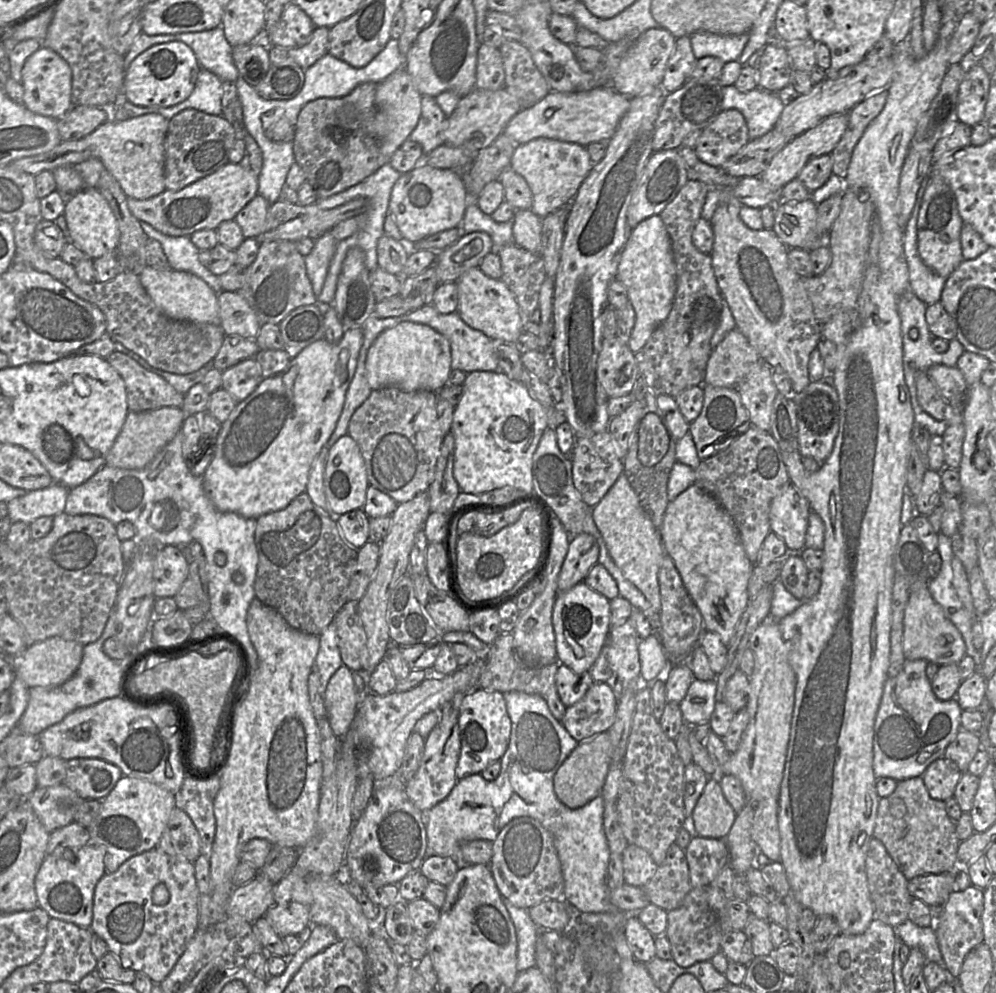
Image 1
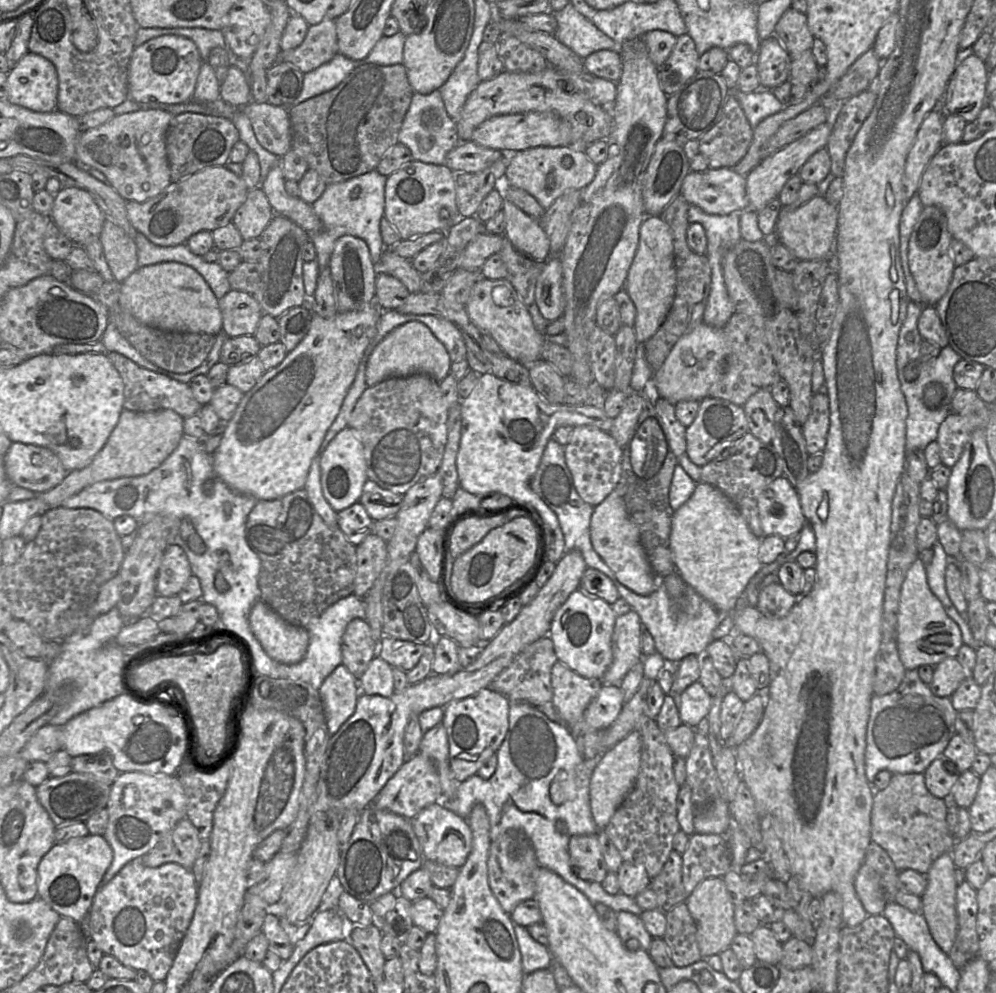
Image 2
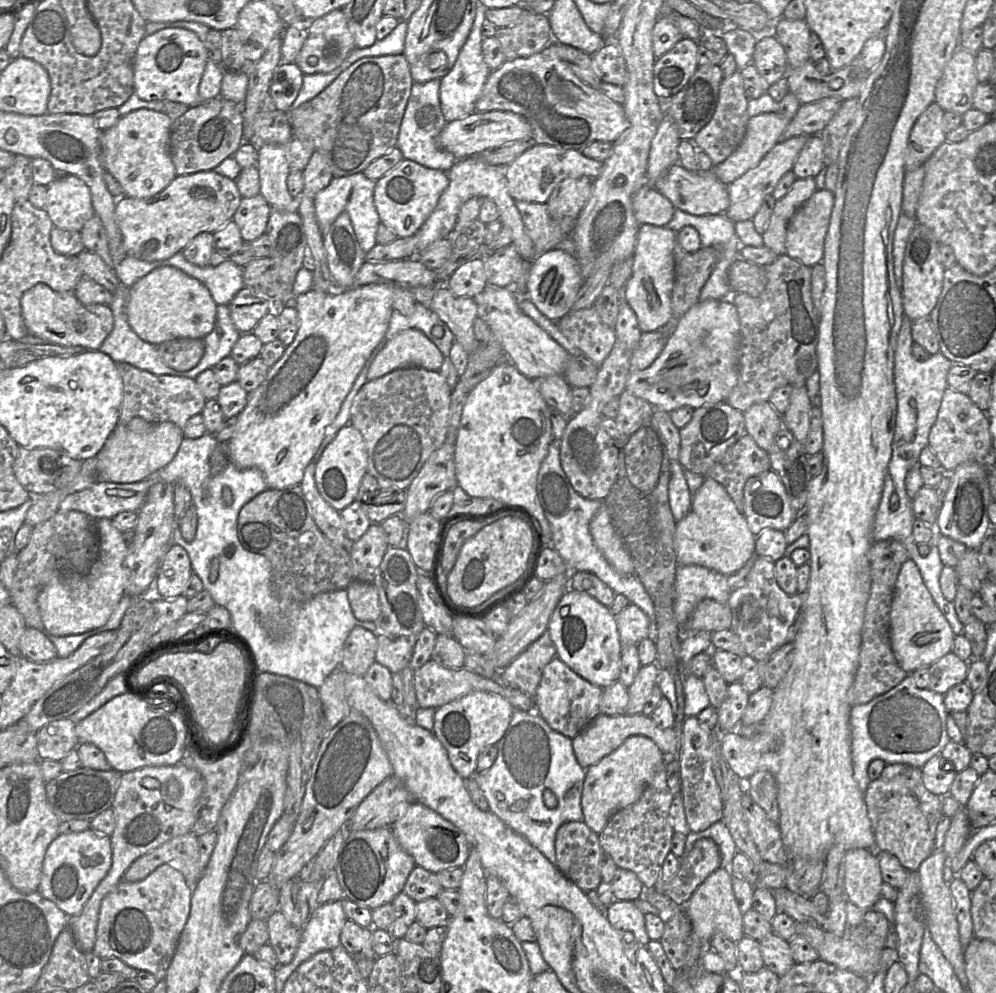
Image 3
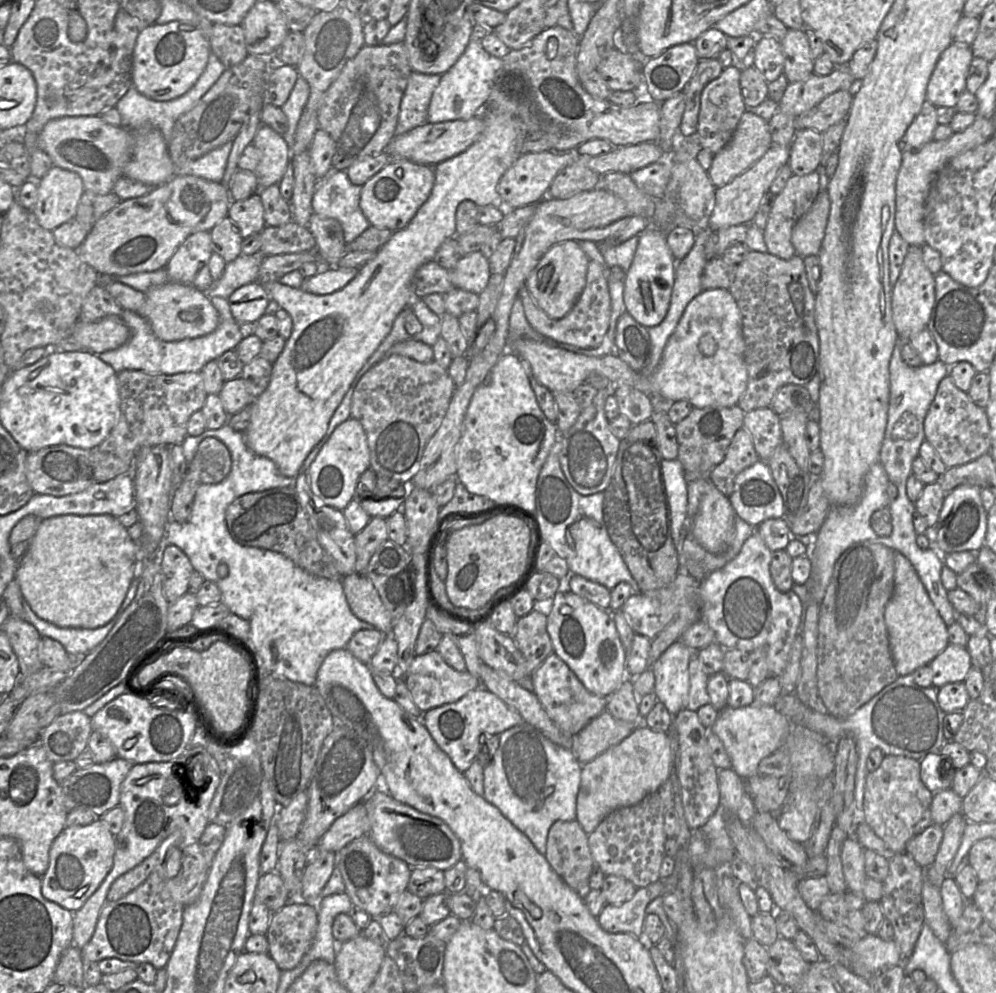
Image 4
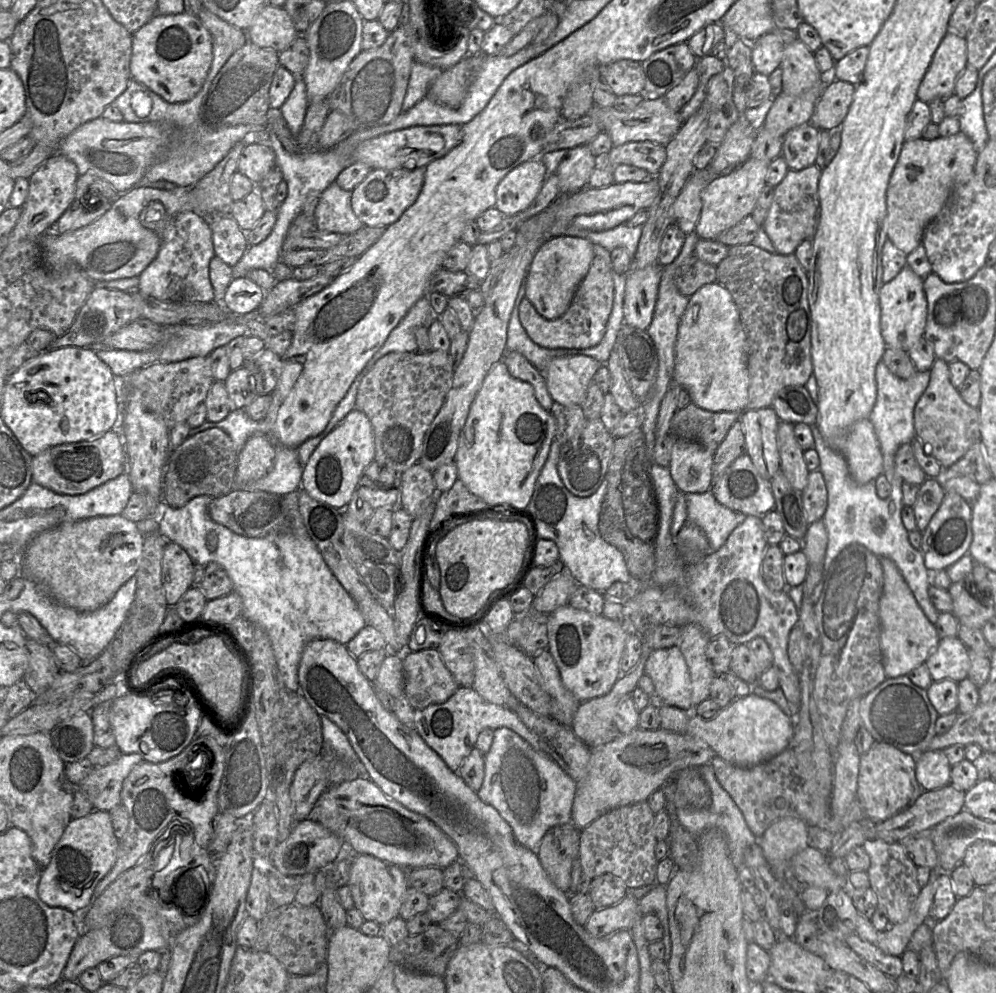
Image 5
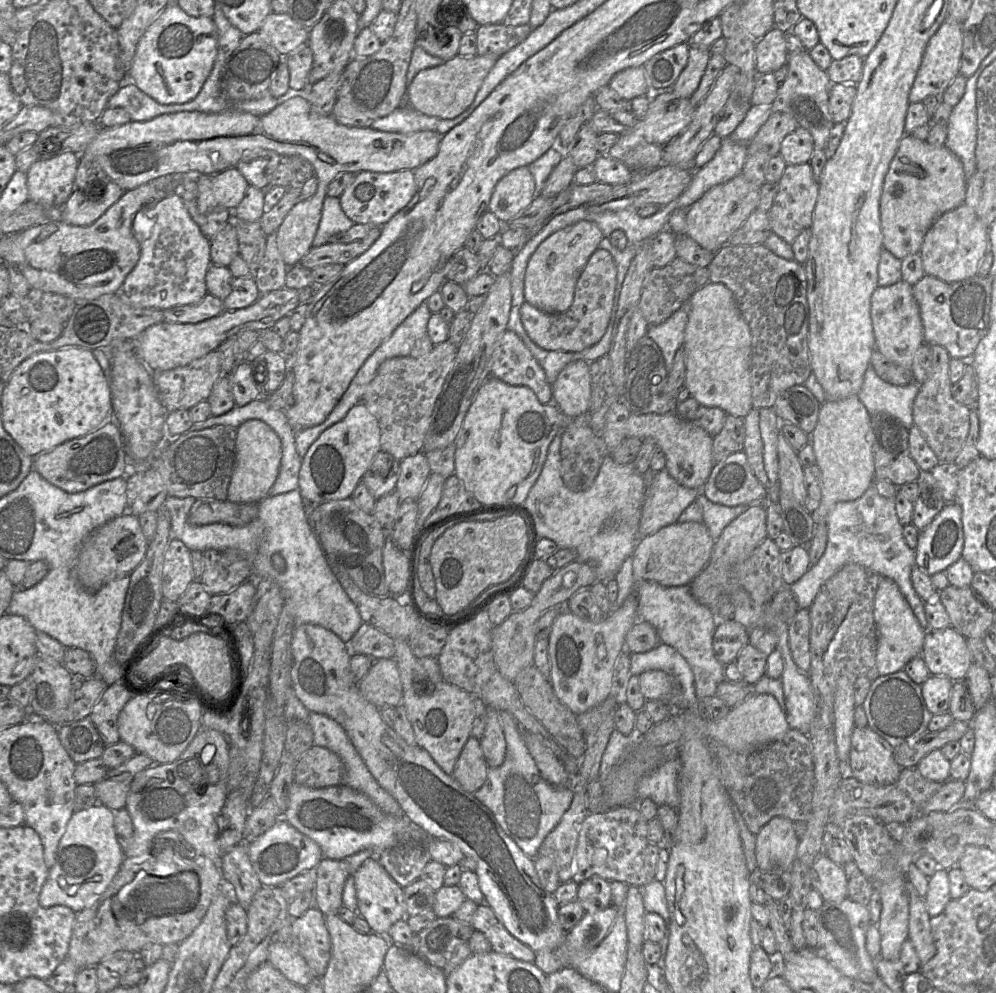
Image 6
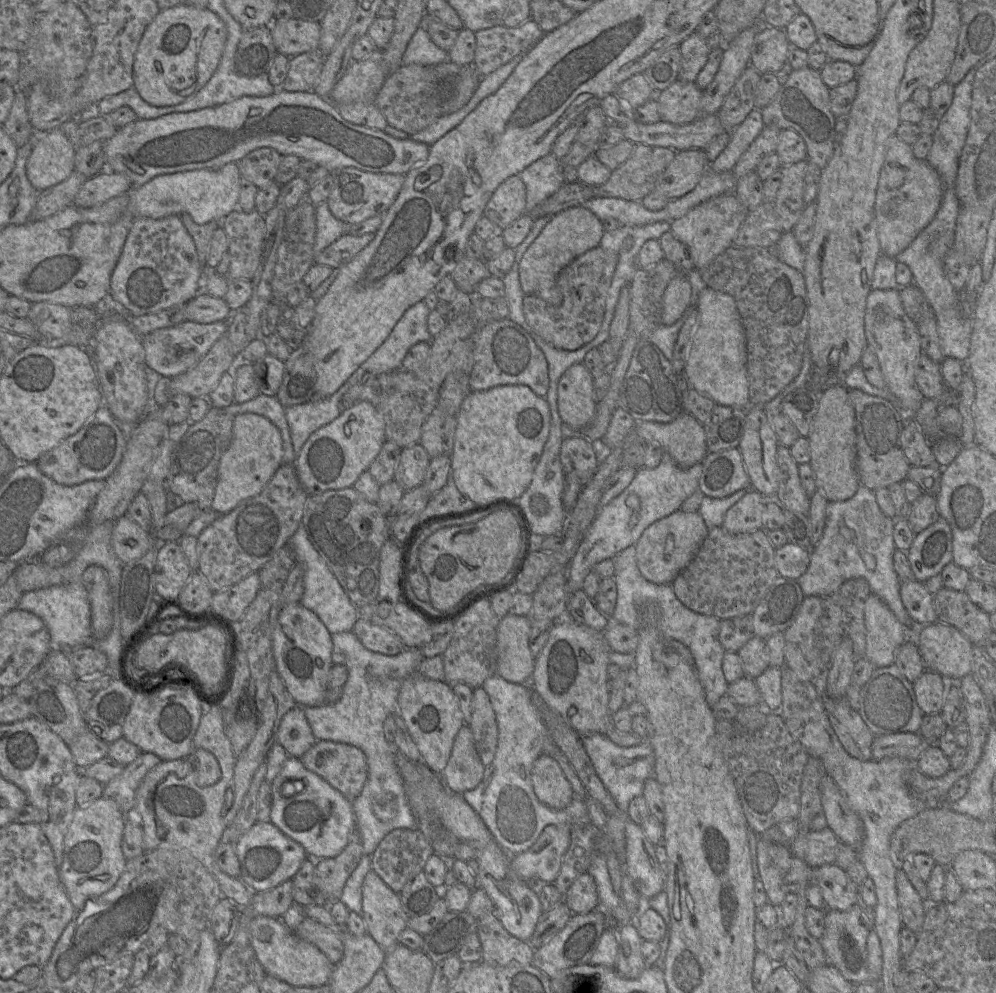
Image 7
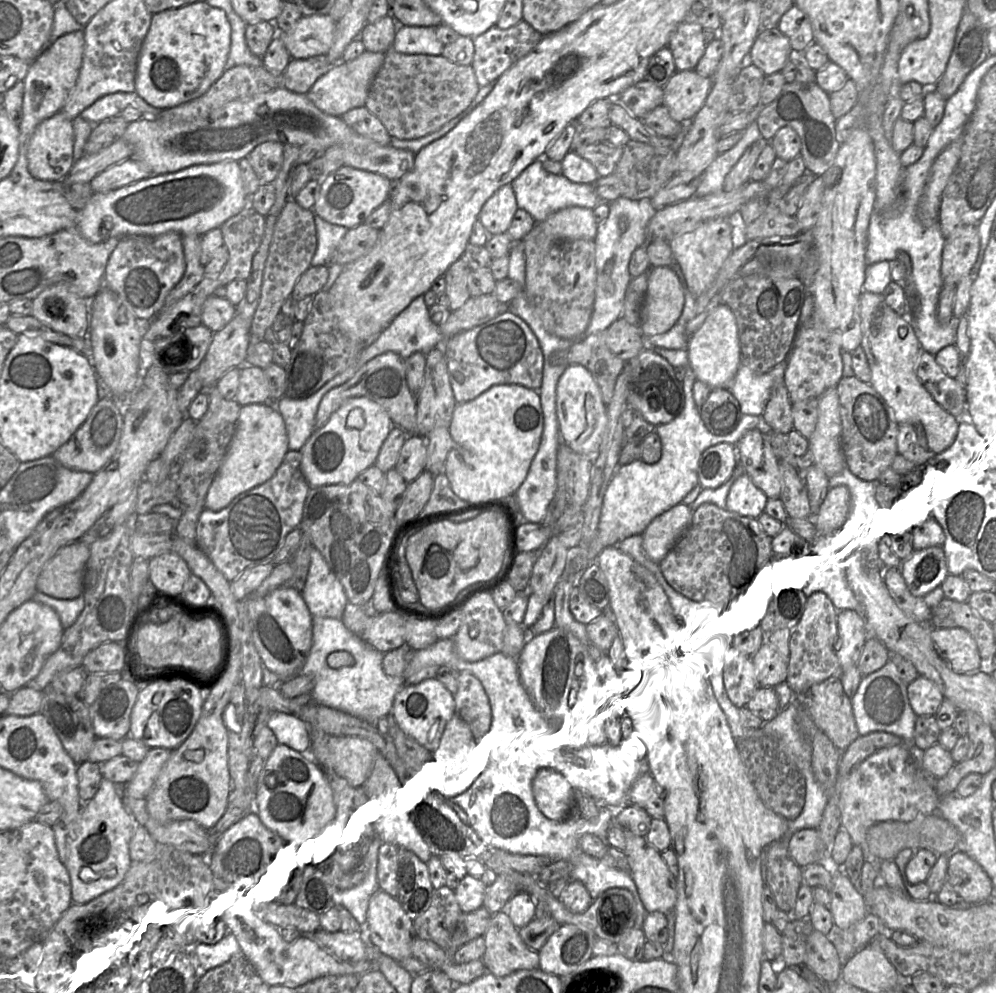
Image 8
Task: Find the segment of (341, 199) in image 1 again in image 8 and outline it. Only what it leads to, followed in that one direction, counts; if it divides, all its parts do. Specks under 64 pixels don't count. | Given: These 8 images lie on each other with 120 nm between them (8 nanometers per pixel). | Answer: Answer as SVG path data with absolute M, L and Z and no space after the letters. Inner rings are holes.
M314 214L314 218L317 231L317 249L312 258L311 266L328 265L331 254L349 229L331 224L316 214Z

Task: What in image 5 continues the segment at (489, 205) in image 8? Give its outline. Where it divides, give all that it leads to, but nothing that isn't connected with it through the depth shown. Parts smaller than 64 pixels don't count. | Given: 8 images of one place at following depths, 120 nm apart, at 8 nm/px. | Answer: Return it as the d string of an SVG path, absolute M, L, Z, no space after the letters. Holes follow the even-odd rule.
M539 158L521 163L499 182L494 207L504 216L527 209L538 195L546 178L546 168Z

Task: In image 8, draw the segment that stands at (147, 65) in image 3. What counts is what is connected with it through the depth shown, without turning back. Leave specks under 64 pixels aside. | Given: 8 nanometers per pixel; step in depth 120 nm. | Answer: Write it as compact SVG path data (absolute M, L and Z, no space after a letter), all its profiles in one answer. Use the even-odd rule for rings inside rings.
M197 1L152 16L138 59L135 91L149 105L168 109L205 94L226 70L231 25L224 10Z

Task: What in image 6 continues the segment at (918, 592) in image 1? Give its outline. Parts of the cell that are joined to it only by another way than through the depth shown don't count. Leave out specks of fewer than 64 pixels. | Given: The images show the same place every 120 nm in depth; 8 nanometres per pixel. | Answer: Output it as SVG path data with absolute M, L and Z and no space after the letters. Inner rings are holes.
M883 577L874 598L874 619L878 631L876 666L879 675L888 675L904 669L917 656L922 656L927 630L919 623L898 585Z

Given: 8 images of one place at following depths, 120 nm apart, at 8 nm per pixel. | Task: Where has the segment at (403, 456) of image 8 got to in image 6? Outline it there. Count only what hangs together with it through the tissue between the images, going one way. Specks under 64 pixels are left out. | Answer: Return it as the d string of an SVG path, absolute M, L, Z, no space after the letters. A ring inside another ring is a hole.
M418 452L399 461L399 477L395 491L401 501L418 501L430 474L425 452Z

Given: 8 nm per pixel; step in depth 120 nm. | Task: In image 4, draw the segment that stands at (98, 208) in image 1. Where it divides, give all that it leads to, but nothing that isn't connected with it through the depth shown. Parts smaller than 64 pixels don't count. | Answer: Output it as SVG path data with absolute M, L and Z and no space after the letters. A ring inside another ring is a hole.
M53 165L37 181L37 200L31 211L43 228L52 231L76 216L84 190L79 174Z

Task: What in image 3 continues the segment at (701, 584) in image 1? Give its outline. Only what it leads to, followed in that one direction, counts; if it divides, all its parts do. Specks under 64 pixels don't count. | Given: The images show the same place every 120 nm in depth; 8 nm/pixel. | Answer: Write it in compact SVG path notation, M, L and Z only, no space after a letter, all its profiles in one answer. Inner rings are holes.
M704 477L704 482L693 495L687 514L676 524L674 550L678 564L699 565L720 574L738 572L753 560L756 536L724 487Z

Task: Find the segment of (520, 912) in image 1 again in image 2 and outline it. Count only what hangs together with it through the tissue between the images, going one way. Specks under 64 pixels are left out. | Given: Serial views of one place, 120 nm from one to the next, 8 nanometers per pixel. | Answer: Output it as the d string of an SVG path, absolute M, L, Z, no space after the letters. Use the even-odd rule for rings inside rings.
M514 924L514 930L520 949L524 975L539 969L549 969L552 956L548 948L535 941L528 933L527 928Z

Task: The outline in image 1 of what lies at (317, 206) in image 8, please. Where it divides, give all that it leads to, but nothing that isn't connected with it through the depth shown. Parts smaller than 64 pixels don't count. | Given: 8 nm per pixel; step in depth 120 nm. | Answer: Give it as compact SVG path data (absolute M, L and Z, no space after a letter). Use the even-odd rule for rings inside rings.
M422 161L413 170L401 174L394 184L389 213L394 217L404 243L413 245L430 235L461 227L468 205L469 196L459 172L434 168Z

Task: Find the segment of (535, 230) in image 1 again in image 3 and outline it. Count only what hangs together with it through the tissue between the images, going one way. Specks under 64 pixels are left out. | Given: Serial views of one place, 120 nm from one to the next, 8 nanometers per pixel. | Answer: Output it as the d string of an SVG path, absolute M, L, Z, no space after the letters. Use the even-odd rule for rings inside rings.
M477 156L458 159L447 172L449 186L441 195L434 211L415 234L417 237L416 253L421 254L422 251L435 241L446 238L458 222L458 213L461 206L469 199L478 197L488 198L495 202L500 214L499 219L503 225L508 226L512 231L512 244L525 261L533 261L536 258L534 244L526 233L521 213L515 204L516 201L509 194L506 167L489 165Z

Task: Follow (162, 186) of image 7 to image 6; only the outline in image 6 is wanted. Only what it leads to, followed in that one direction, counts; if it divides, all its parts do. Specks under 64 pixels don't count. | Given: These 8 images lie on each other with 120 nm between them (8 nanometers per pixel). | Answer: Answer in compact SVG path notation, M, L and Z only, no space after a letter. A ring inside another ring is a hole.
M229 167L215 174L170 174L164 176L172 177L172 187L177 188L187 180L185 176L188 175L195 176L195 182L198 185L197 206L200 212L211 211L217 206L223 206L233 211L241 202L247 187L250 185L235 167Z

